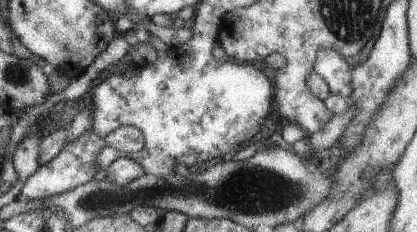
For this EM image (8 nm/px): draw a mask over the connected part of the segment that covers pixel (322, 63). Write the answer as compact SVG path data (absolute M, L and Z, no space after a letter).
M319 50L314 58L313 70L324 78L331 94L340 94L343 98L348 98L352 89L351 65L345 61L334 50Z

